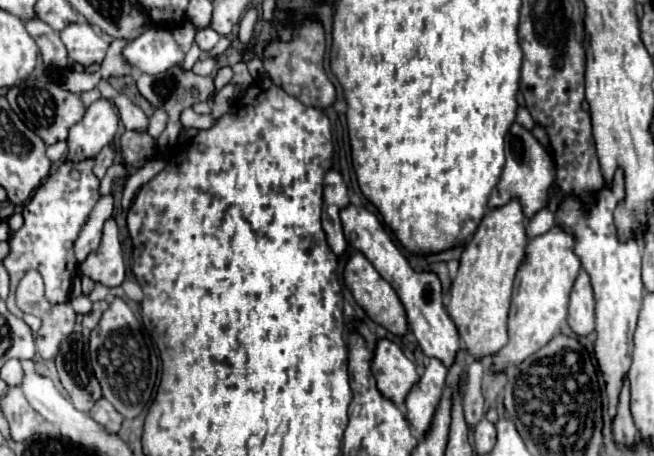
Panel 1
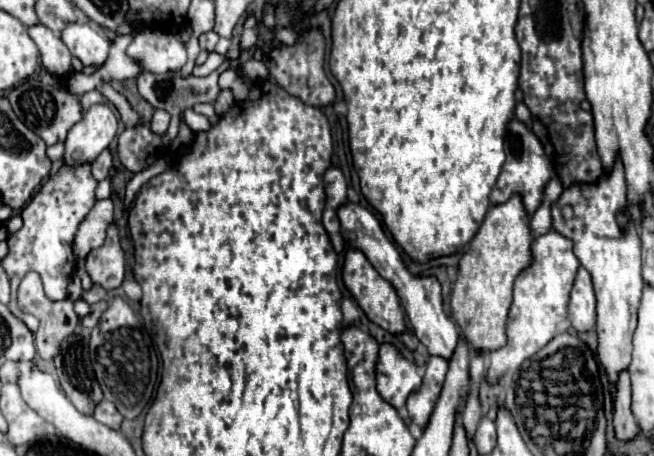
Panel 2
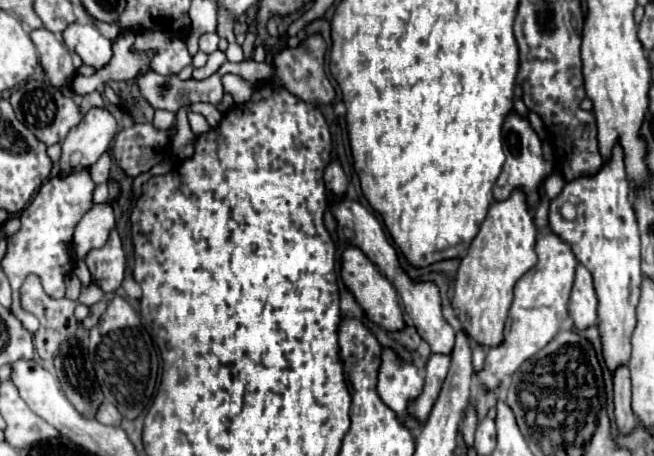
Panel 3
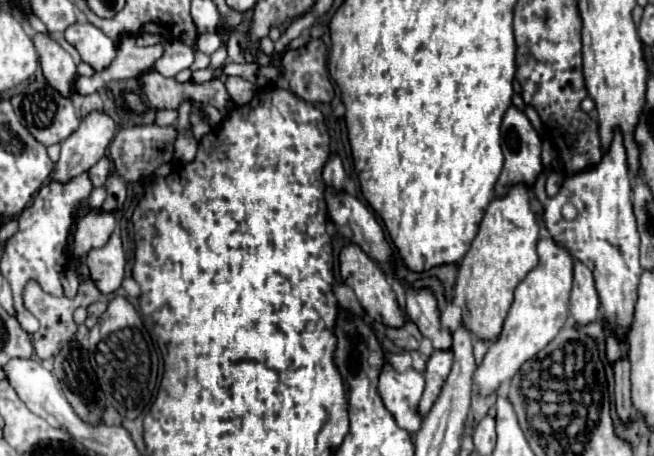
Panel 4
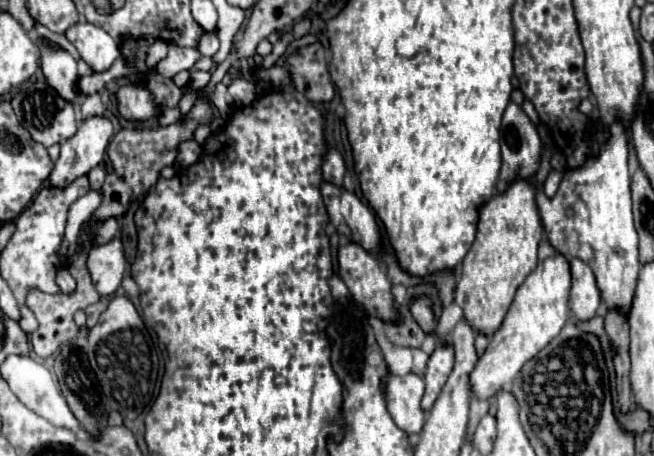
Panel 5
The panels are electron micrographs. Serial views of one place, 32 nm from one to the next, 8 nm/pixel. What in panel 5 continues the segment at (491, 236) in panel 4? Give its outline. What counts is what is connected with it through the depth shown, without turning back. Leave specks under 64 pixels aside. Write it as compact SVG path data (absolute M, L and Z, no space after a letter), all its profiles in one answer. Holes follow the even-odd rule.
M518 180L502 194L492 196L480 208L478 232L462 260L460 280L454 290L454 302L464 310L464 320L480 334L492 336L514 300L518 286L536 268L538 244L542 240L542 220L536 208L536 184Z

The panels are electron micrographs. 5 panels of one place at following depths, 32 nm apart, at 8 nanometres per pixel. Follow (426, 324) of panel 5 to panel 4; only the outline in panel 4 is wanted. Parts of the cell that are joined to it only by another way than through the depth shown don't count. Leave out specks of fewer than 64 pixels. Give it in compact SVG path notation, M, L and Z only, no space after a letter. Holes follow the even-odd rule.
M404 284L406 290L406 314L418 326L420 334L428 338L434 350L450 350L452 346L452 330L442 328L438 300L430 288L414 290L412 286Z

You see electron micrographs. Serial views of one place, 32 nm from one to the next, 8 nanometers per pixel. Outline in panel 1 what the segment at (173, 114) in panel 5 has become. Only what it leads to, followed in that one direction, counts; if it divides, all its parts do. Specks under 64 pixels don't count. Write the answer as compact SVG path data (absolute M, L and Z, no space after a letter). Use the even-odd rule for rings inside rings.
M156 110L150 118L150 126L148 126L148 134L152 138L158 138L162 134L162 130L166 128L166 120L168 120L168 114L164 110Z

